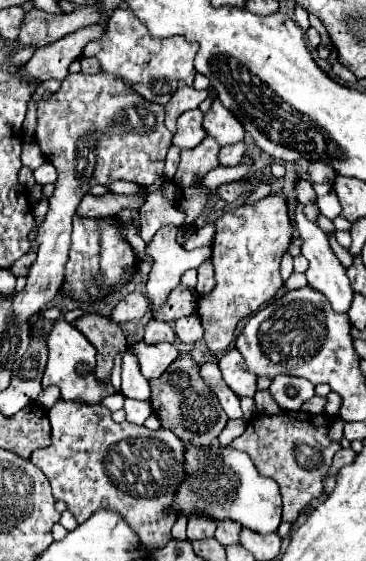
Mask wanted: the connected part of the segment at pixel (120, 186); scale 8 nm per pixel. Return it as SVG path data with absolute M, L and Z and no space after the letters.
M115 181L115 183L109 183L107 185L113 193L123 193L123 195L127 195L127 193L139 193L139 191L143 191L145 187L141 187L139 183L125 183L125 181Z

